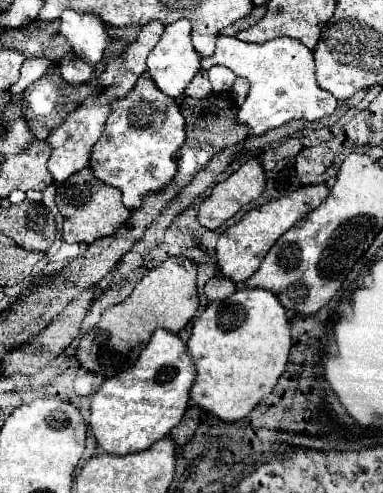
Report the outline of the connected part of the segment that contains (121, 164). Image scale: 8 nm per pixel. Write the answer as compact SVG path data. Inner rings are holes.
M143 76L135 84L131 94L127 94L123 100L115 102L115 106L111 106L103 136L93 146L91 168L93 168L93 174L101 182L115 186L123 192L123 204L131 210L131 208L139 206L139 202L143 200L143 196L147 192L161 190L167 182L173 180L173 176L177 172L177 160L175 158L177 158L183 142L185 142L185 120L183 120L181 108L177 106L177 102L171 96L163 94L155 86L155 82L151 82L149 76Z

